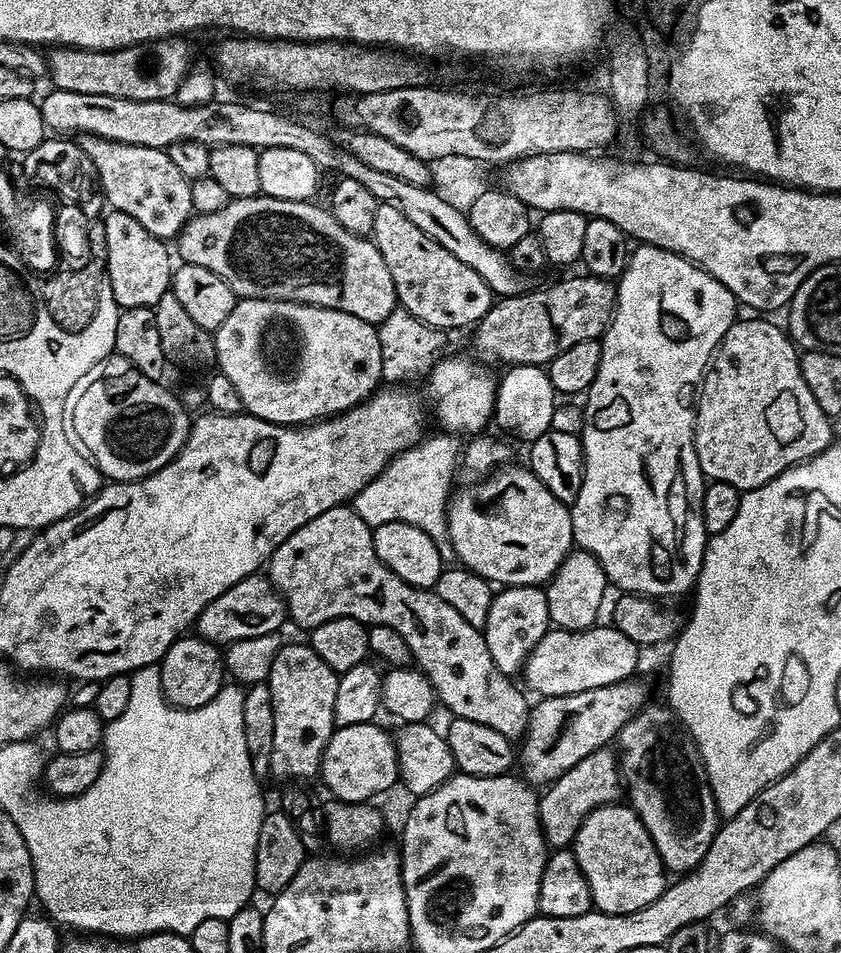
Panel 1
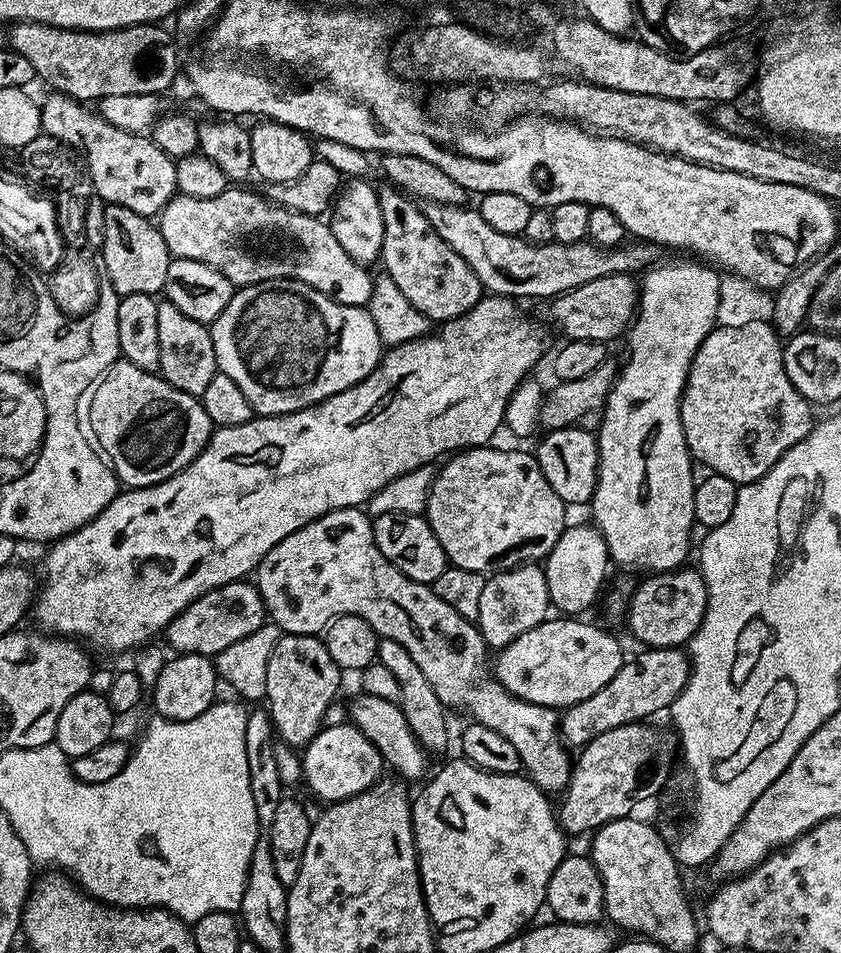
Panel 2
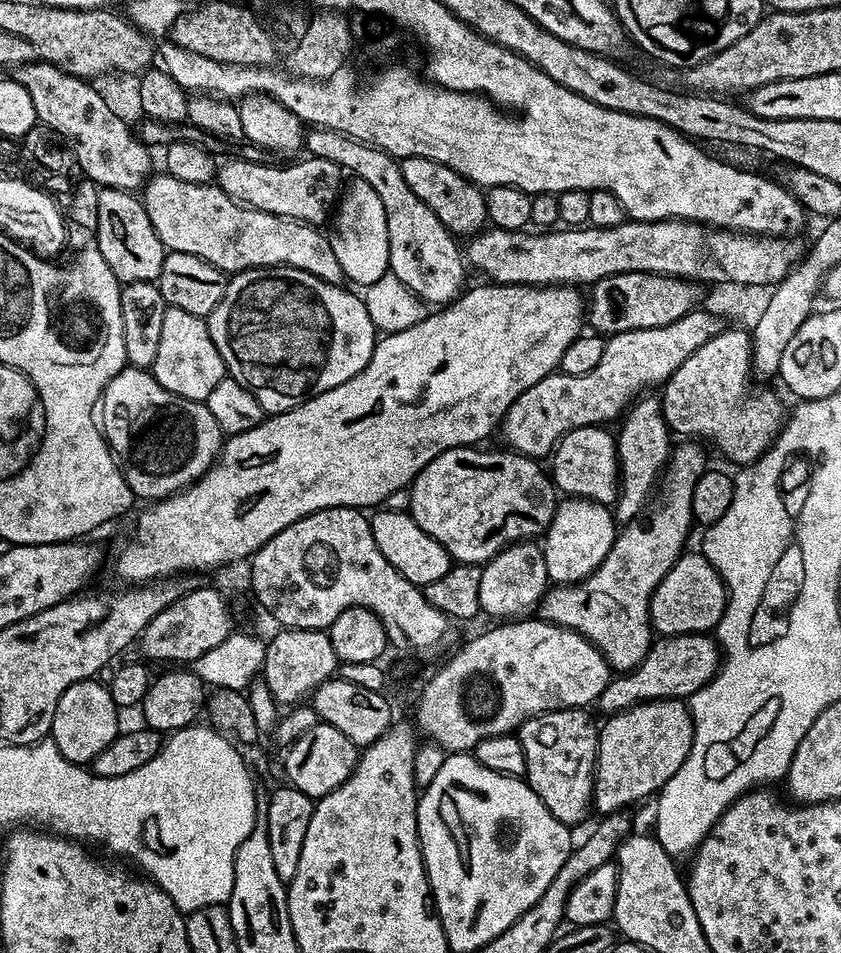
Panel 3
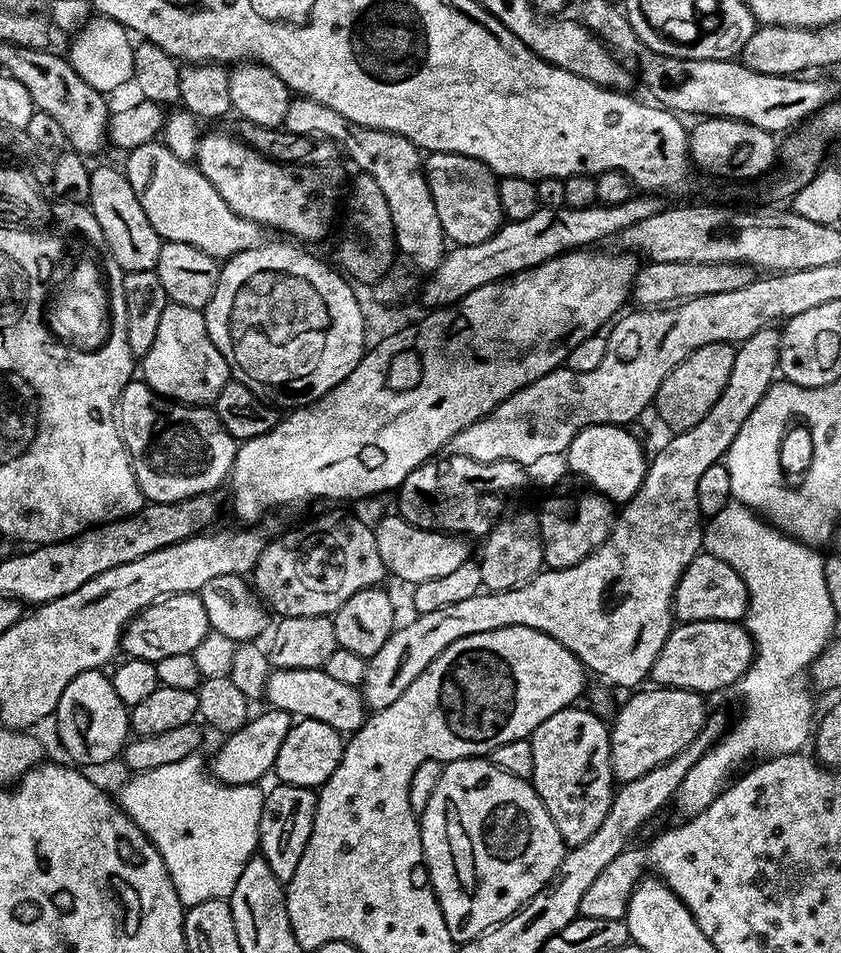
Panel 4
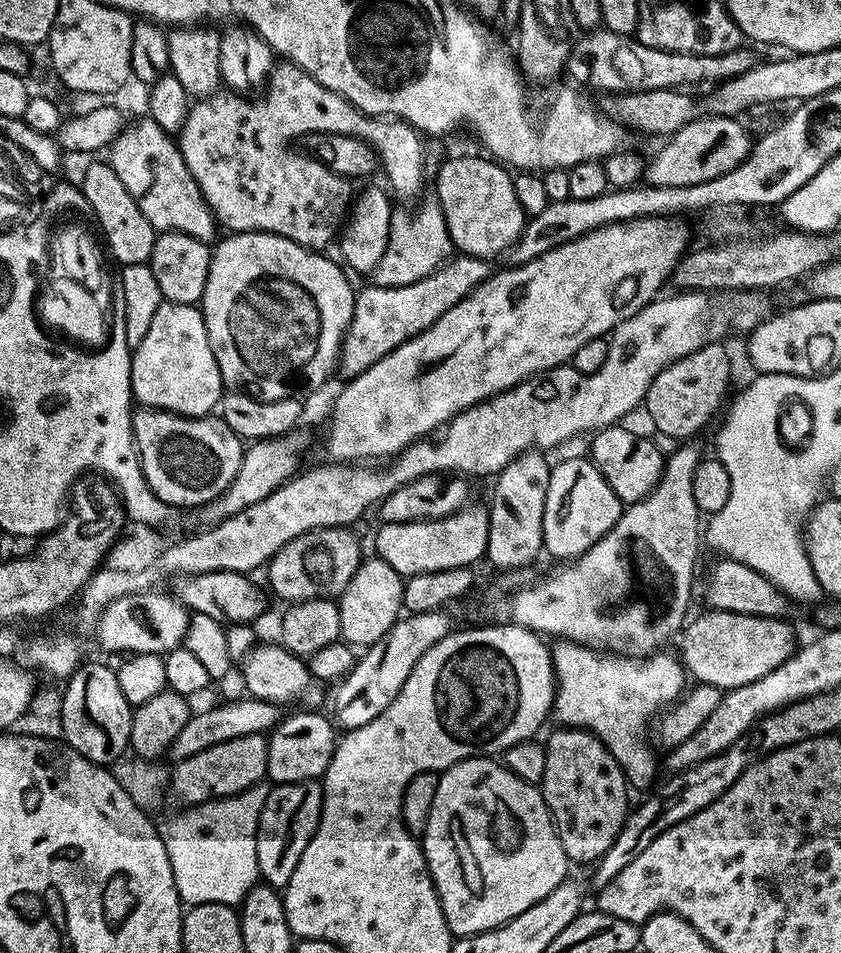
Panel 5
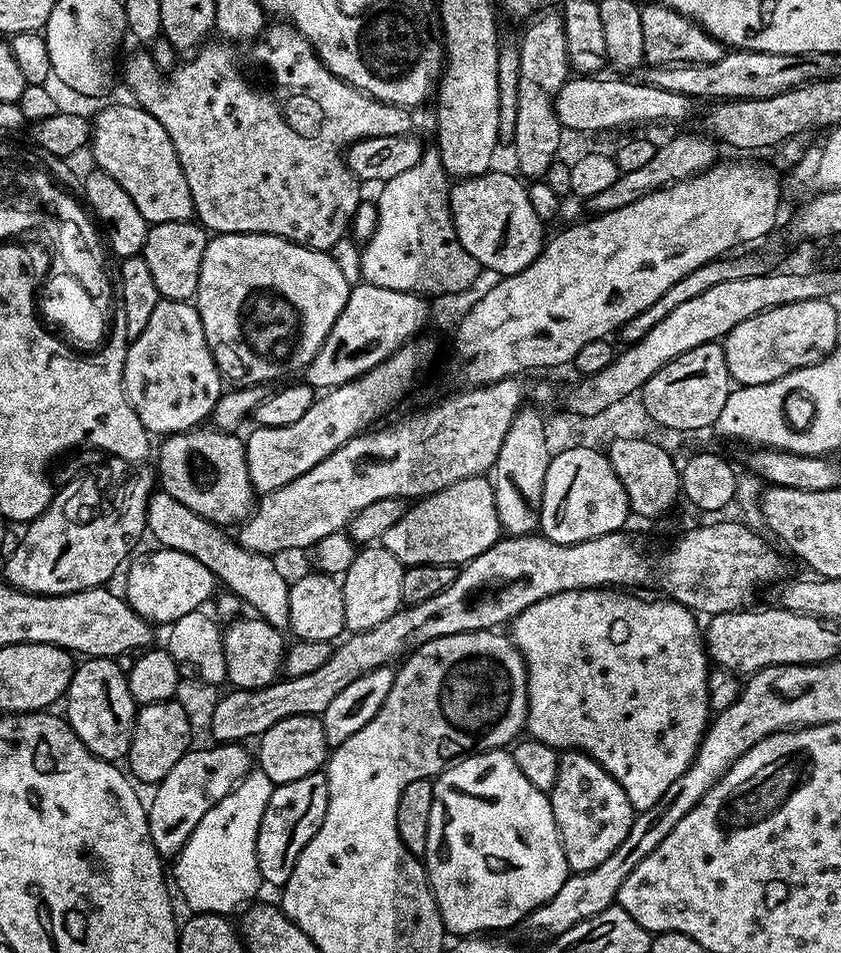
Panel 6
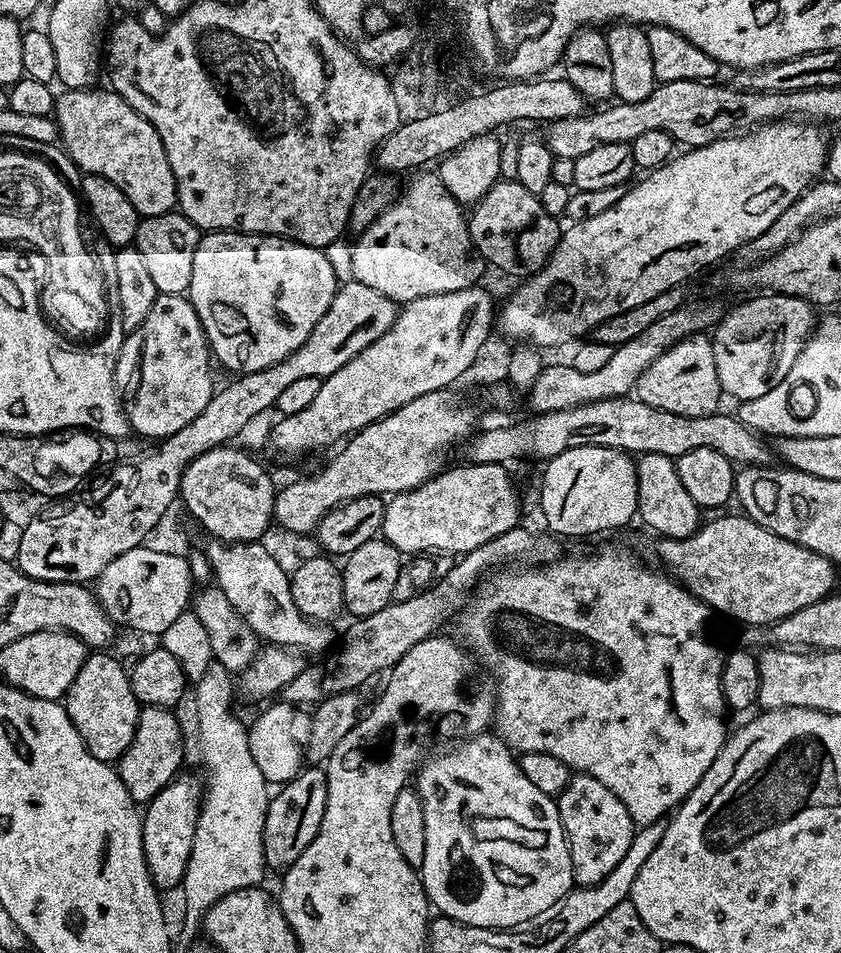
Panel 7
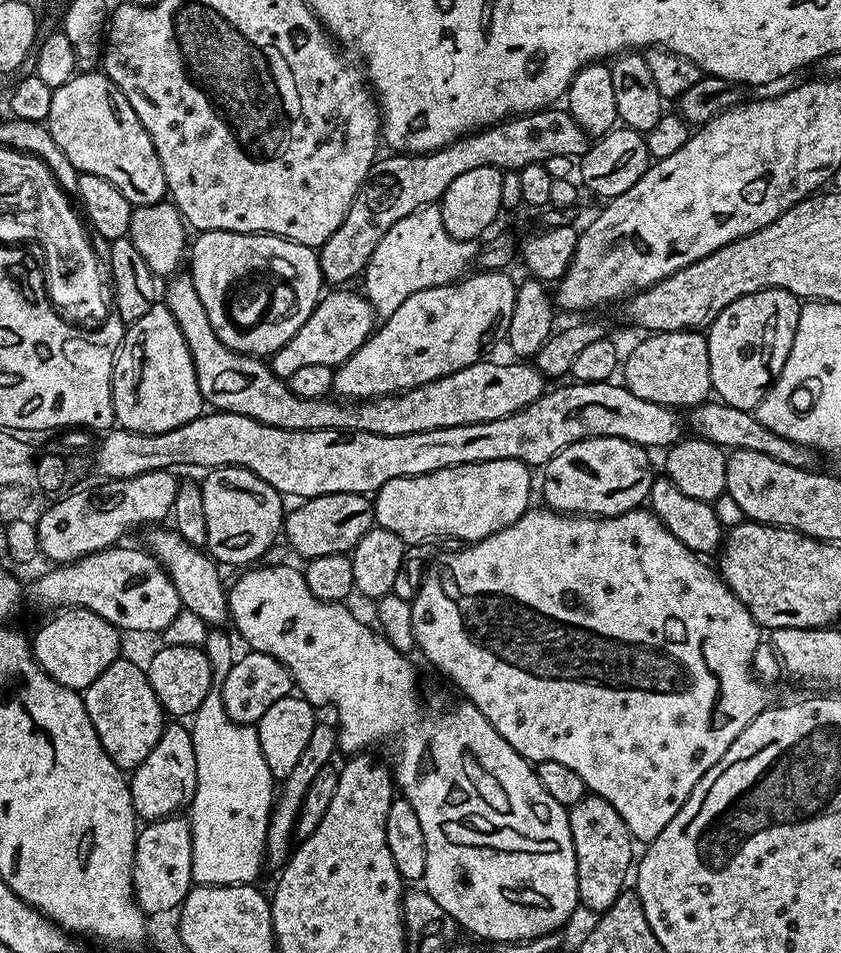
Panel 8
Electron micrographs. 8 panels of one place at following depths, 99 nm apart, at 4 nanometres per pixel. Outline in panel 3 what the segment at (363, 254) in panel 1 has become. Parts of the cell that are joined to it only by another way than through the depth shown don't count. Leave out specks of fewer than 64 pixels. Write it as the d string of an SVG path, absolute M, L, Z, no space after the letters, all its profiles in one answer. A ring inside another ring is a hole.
M156 174L142 189L144 209L168 252L194 254L225 274L247 268L297 268L331 284L344 280L334 258L334 246L319 227L266 214L231 200L215 183L184 182L169 174ZM160 175L160 176L159 176Z

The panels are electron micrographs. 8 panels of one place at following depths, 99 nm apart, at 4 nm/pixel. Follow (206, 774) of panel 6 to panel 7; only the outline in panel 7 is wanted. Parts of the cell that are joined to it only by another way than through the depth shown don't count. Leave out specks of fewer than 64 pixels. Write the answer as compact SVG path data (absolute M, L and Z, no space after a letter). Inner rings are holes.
M188 771L182 772L171 783L148 801L142 812L142 850L157 889L176 889L183 883L186 866L193 850L194 834L203 808L206 784Z

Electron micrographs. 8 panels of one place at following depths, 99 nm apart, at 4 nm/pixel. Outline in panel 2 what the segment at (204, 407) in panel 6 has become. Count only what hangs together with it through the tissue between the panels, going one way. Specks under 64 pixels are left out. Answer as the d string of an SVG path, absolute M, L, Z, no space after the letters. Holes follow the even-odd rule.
M167 302L158 303L158 354L159 375L163 376L164 381L197 398L203 394L210 378L214 378L218 370L211 327L202 322L194 322L194 318L182 314L178 306Z

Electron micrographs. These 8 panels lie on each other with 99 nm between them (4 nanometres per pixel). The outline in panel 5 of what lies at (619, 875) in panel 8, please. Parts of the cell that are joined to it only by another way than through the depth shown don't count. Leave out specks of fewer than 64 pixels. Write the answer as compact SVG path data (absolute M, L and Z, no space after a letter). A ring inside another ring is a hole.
M563 726L555 729L543 741L546 750L546 774L538 785L544 801L552 815L552 825L556 827L556 837L562 842L562 850L566 850L569 861L573 865L588 864L595 865L596 861L603 858L606 850L614 846L614 838L622 830L625 820L630 815L630 803L628 804L628 792L630 785L624 779L624 771L618 766L614 754L606 750L606 746L592 732L585 732L583 728L565 728Z

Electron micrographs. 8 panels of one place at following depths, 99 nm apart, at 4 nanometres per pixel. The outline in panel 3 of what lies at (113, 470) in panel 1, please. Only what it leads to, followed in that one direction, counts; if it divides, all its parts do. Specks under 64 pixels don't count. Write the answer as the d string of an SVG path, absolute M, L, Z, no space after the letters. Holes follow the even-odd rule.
M126 366L102 389L102 409L104 424L102 433L108 441L117 461L122 465L126 482L133 497L144 499L144 502L155 502L175 492L183 492L189 484L196 483L213 464L220 454L222 433L214 414L210 414L207 403L182 398L170 394L153 378L151 371Z

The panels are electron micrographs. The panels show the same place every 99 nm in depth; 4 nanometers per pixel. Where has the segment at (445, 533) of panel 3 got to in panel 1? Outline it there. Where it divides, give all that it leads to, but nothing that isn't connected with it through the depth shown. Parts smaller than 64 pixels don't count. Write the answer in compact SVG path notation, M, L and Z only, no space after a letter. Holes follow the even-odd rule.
M501 466L489 476L477 479L469 488L453 491L448 502L448 544L463 567L477 572L496 586L547 585L552 575L573 551L572 509L564 504L538 478L531 468Z

